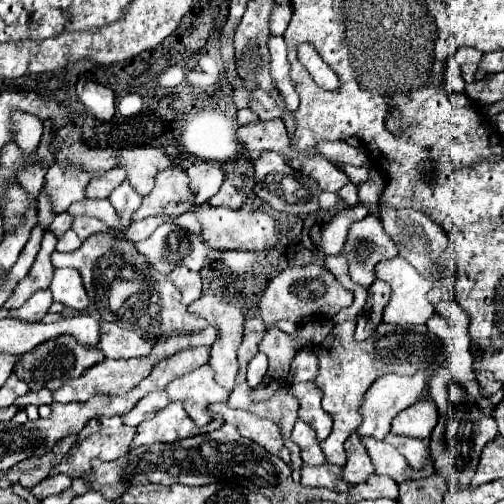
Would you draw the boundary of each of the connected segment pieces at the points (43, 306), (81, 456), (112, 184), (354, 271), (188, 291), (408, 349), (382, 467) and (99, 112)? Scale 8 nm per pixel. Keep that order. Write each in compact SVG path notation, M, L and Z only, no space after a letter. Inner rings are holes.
M48 289L34 293L20 309L12 309L10 317L18 317L20 321L42 321L52 305L52 293Z
M98 417L92 419L78 435L74 447L70 447L70 451L64 455L64 459L60 461L60 465L54 469L56 473L64 473L68 477L80 477L84 473L90 471L90 461L92 459L100 459L100 461L114 461L122 455L128 453L130 449L130 441L134 439L136 429L128 427L122 423L122 417Z
M114 167L114 169L106 171L106 173L100 173L98 177L92 177L92 181L88 183L86 197L106 199L120 185L120 181L124 181L124 179L126 179L124 167Z
M368 215L368 219L356 221L352 231L348 231L342 255L346 255L350 263L352 281L368 289L374 281L374 265L382 259L396 257L398 251L390 237L382 231L380 219Z
M176 267L168 277L180 289L182 303L184 305L190 305L192 301L196 301L200 297L202 281L200 281L200 275L198 273L194 273L194 271L186 269L186 267Z
M352 321L338 323L330 335L318 345L316 353L320 359L320 373L316 377L316 387L324 391L322 399L322 409L328 411L334 417L334 427L332 433L328 435L326 441L320 443L326 461L334 465L344 465L346 463L346 453L344 453L344 441L358 429L358 423L362 421L358 407L362 401L362 395L368 391L368 387L380 379L386 373L398 373L398 375L412 375L420 369L428 369L434 363L434 357L438 353L438 337L434 337L426 325L416 325L416 327L400 327L392 323L380 323L376 331L366 339L366 341L354 341L352 337L354 325ZM322 347L330 355L322 355Z
M362 437L362 443L368 449L368 455L372 457L376 475L392 477L396 483L406 481L404 471L408 469L408 463L392 445L378 441L378 439L372 439L372 437Z
M80 77L76 85L76 93L80 101L84 103L86 111L98 117L100 121L110 121L114 117L114 105L116 105L116 95L112 89L94 83L86 77Z

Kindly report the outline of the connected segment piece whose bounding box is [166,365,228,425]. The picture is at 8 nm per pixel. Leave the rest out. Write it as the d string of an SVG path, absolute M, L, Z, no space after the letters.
M202 365L196 371L174 379L166 387L170 401L182 401L186 413L196 425L208 425L212 419L206 413L210 403L226 401L228 391L214 381L214 371L210 365Z

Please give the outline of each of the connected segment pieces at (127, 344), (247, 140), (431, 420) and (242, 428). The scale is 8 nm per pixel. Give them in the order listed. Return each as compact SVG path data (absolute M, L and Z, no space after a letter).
M100 321L100 329L102 329L100 349L104 351L104 357L110 357L110 359L144 357L152 349L150 341L142 339L136 331L118 327L116 323Z
M282 119L248 123L236 131L236 137L250 159L258 159L262 151L290 153L290 139Z
M431 399L420 400L394 417L392 433L428 439L438 422L438 417L437 407Z
M228 411L224 415L224 419L232 425L238 427L240 435L262 445L266 451L276 453L278 457L282 457L284 463L290 463L290 453L282 443L282 435L276 423L268 421L268 419L260 419L248 411Z

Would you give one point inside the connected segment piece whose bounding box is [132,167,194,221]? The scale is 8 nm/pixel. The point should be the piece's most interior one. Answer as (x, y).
(171, 195)

